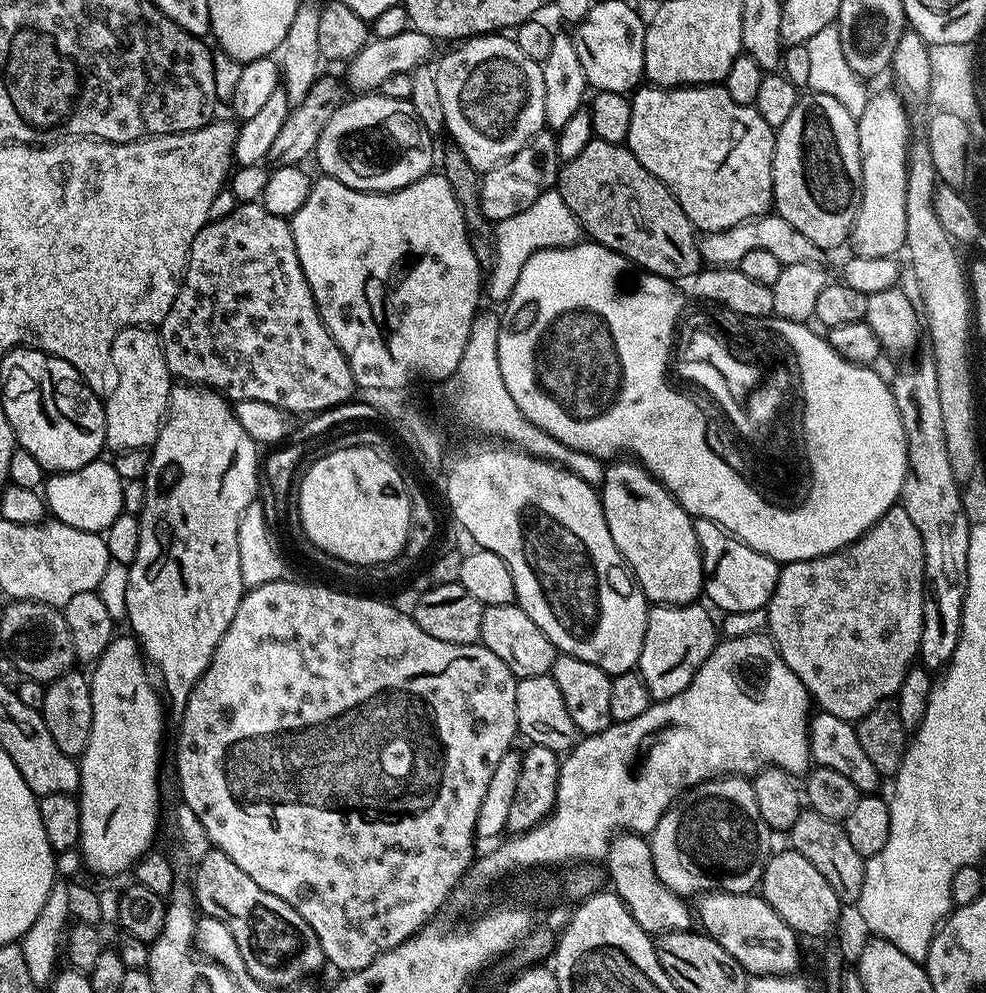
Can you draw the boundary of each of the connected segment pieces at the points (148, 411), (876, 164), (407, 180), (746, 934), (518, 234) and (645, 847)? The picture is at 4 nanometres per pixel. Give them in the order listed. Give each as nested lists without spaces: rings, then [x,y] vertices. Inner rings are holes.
[[[148,326],[124,328],[112,343],[112,364],[114,365],[114,394],[107,397],[104,404],[104,421],[106,422],[105,445],[113,453],[134,450],[135,448],[151,449],[155,444],[160,428],[164,425],[164,416],[168,412],[168,399],[174,387],[174,377],[168,370],[168,363],[160,345],[159,331]]]
[[[895,91],[880,92],[869,95],[866,110],[856,121],[858,130],[858,146],[860,147],[860,165],[864,179],[860,193],[860,207],[854,225],[854,240],[860,245],[854,250],[857,257],[884,258],[895,257],[896,251],[905,247],[906,238],[906,186],[908,185],[908,112],[905,101]]]
[[[360,94],[345,99],[344,105],[326,122],[326,130],[316,143],[314,160],[320,163],[320,172],[359,192],[397,192],[410,186],[433,171],[432,144],[434,138],[422,126],[411,100],[395,100],[379,94]]]
[[[705,892],[699,897],[698,903],[699,927],[749,974],[791,976],[797,971],[795,968],[800,964],[801,943],[798,933],[776,913],[769,901],[752,892]]]
[[[559,190],[543,192],[534,202],[534,206],[526,206],[522,214],[514,214],[514,218],[499,221],[494,228],[494,255],[492,266],[486,276],[486,296],[503,305],[514,290],[514,282],[518,282],[518,274],[522,274],[522,266],[535,252],[547,248],[569,248],[571,244],[579,244],[582,240],[582,229],[576,216],[562,202]]]
[[[622,832],[612,837],[606,857],[606,876],[612,879],[611,891],[619,896],[628,907],[629,914],[642,926],[642,930],[653,937],[667,932],[687,932],[693,927],[694,912],[687,908],[685,897],[676,895],[661,883],[654,870],[652,845],[643,835],[635,832]]]

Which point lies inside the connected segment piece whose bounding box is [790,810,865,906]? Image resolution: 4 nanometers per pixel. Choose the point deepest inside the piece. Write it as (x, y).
(822, 841)

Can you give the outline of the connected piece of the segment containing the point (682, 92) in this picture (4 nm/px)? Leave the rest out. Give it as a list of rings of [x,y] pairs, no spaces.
[[[690,84],[679,88],[662,88],[659,86],[640,86],[631,93],[632,109],[630,110],[630,130],[626,147],[654,174],[654,178],[661,180],[669,190],[672,197],[678,202],[681,210],[688,215],[688,219],[701,233],[721,232],[727,228],[739,228],[745,222],[751,222],[767,213],[773,207],[772,199],[772,159],[774,158],[774,146],[776,145],[776,132],[758,114],[758,110],[751,104],[739,104],[730,98],[730,94],[720,84]]]

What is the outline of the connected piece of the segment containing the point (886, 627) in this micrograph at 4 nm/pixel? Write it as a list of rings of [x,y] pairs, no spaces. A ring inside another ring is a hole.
[[[902,506],[891,508],[882,519],[872,527],[869,532],[864,532],[852,544],[846,544],[836,552],[831,552],[818,558],[809,560],[793,560],[785,563],[780,569],[780,577],[774,586],[774,594],[766,605],[768,612],[768,628],[772,641],[780,651],[780,656],[798,674],[798,682],[806,686],[809,697],[816,699],[816,708],[822,712],[829,712],[838,718],[855,722],[862,719],[878,702],[890,700],[899,692],[902,682],[906,678],[909,668],[920,655],[920,639],[922,638],[922,622],[924,621],[924,547],[922,534],[918,534],[918,526],[910,522],[910,514]]]

